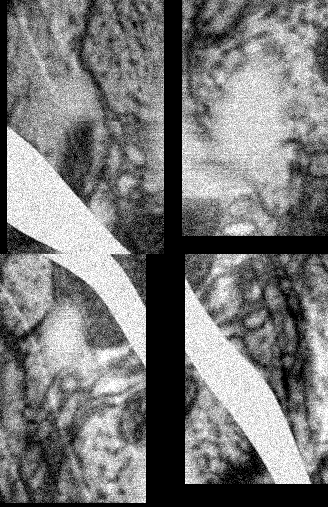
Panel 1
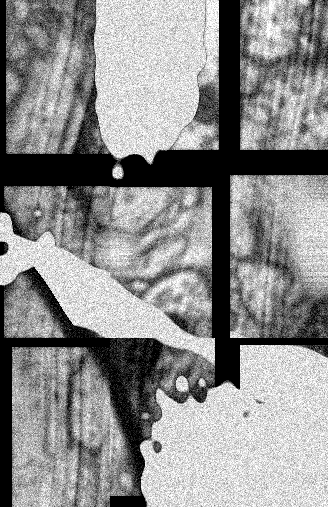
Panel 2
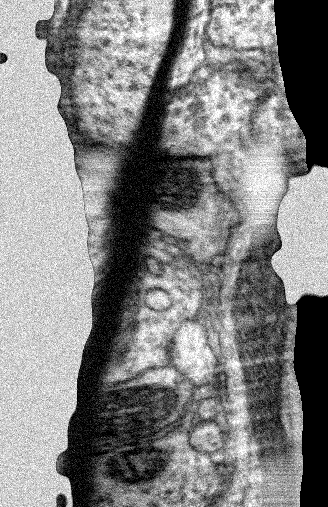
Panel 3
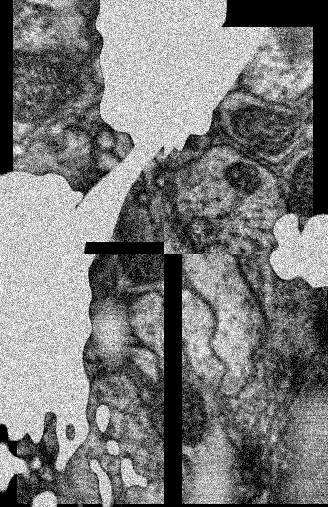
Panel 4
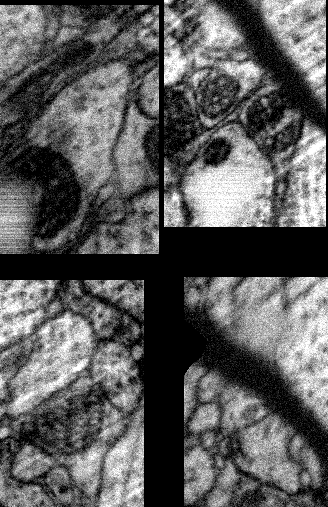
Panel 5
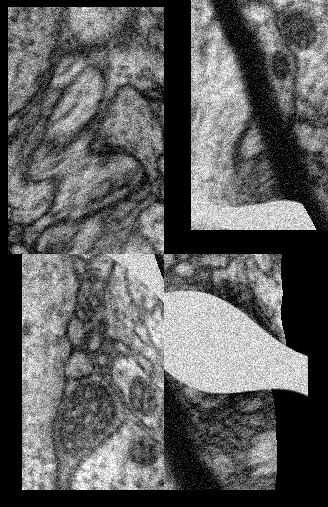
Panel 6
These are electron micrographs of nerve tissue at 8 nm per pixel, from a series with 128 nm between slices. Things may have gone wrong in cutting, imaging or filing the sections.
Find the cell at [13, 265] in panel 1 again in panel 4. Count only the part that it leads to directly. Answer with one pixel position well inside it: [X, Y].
[210, 270]

